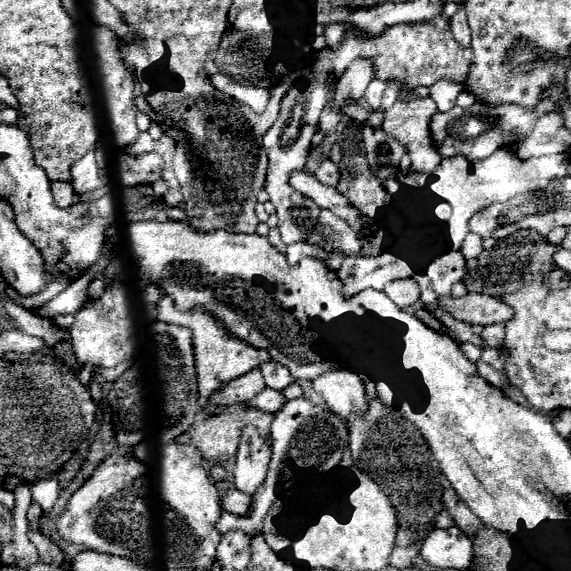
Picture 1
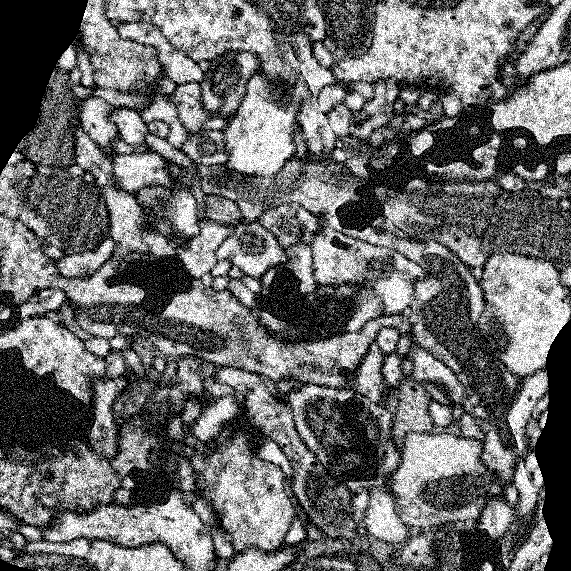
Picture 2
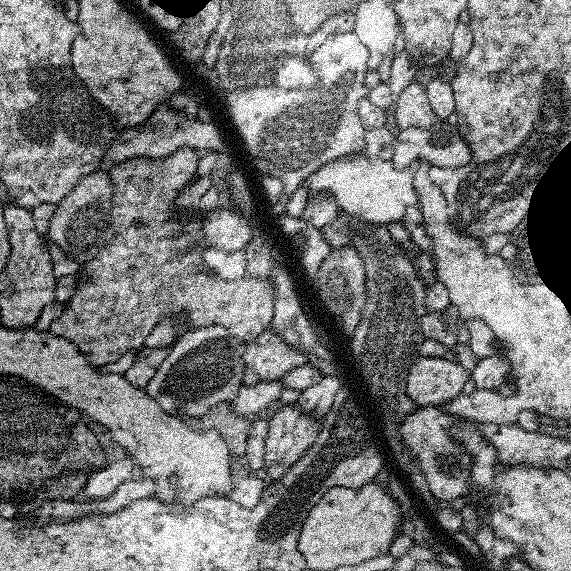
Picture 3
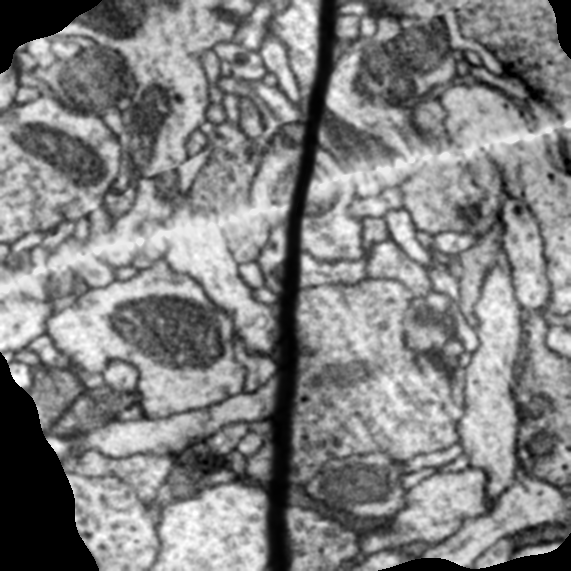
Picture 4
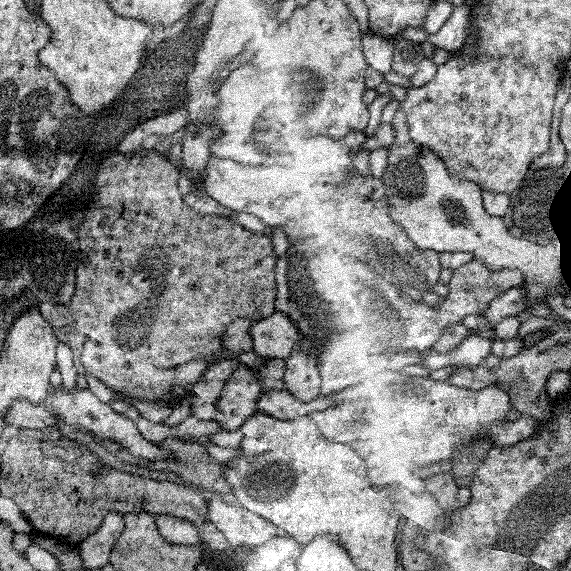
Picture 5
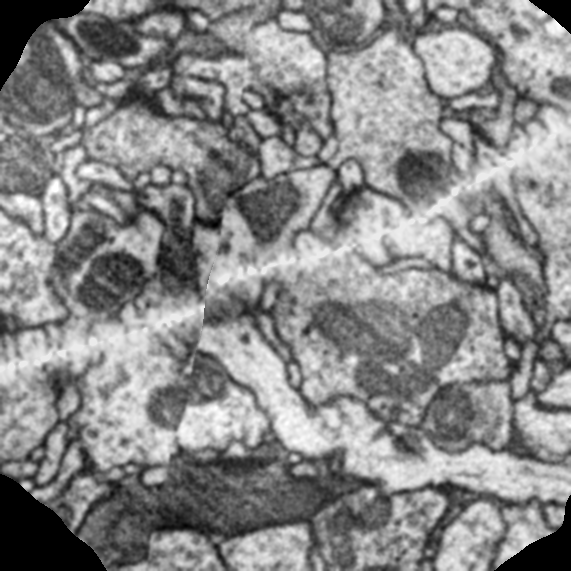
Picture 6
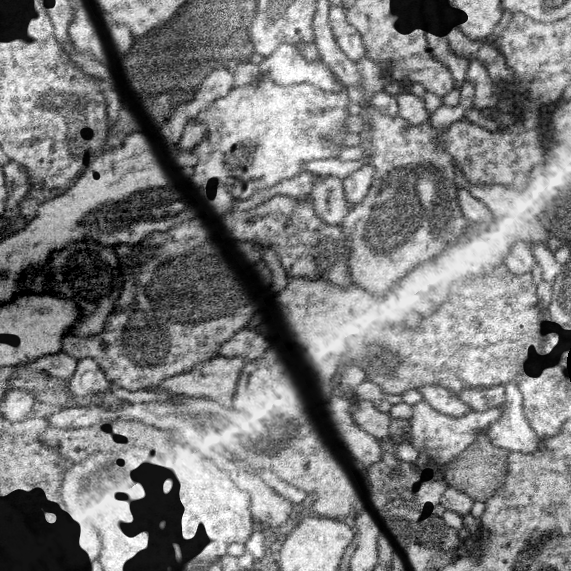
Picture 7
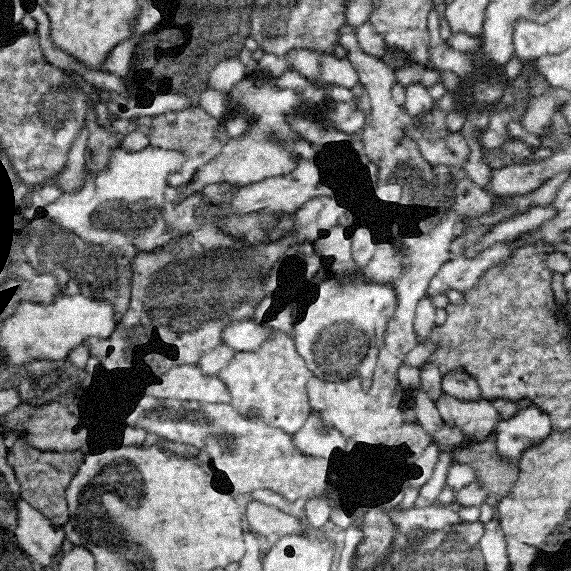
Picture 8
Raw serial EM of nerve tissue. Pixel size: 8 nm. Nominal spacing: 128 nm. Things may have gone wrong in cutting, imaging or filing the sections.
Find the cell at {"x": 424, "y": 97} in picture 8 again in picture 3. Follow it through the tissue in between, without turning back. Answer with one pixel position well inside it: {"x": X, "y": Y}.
{"x": 442, "y": 98}

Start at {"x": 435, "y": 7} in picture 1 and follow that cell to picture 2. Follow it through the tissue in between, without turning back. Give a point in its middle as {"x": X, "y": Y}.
{"x": 95, "y": 116}

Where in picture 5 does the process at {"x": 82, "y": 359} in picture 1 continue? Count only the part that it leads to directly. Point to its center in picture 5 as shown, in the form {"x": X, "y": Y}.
{"x": 158, "y": 285}

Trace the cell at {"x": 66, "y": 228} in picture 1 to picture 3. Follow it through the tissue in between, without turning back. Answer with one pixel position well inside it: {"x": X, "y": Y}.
{"x": 27, "y": 287}

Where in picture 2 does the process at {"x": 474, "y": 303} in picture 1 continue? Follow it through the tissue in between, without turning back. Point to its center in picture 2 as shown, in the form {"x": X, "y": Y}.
{"x": 376, "y": 112}

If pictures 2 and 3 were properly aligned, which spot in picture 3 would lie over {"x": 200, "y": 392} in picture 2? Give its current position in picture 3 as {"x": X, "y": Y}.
{"x": 187, "y": 223}

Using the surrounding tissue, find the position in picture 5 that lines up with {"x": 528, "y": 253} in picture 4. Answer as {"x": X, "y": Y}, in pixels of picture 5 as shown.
{"x": 214, "y": 517}

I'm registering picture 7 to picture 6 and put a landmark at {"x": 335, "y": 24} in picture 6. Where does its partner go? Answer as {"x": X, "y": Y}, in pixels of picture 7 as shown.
{"x": 406, "y": 513}

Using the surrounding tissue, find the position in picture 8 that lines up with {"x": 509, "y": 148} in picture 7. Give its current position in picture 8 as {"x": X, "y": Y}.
{"x": 514, "y": 139}

